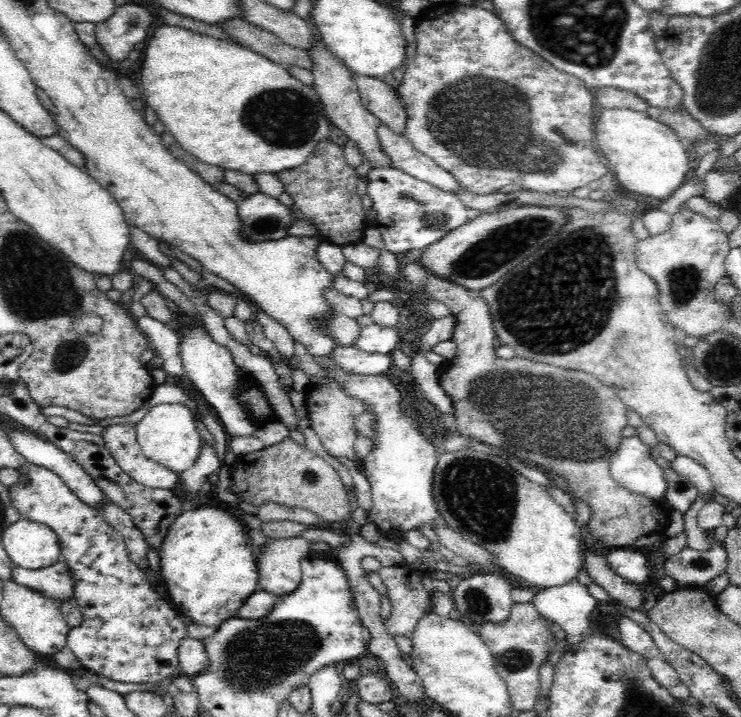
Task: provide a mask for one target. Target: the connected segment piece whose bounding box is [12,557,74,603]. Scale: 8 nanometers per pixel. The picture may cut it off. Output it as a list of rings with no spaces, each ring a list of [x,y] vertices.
[[[61,557],[52,566],[38,570],[28,570],[13,566],[12,580],[20,586],[42,593],[46,598],[57,603],[74,597],[74,574],[68,563]]]

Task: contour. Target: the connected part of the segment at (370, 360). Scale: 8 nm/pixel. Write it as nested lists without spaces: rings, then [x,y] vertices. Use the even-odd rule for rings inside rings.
[[[337,346],[330,357],[334,358],[336,365],[342,366],[342,369],[359,375],[384,374],[393,362],[390,355],[367,353],[354,346]]]

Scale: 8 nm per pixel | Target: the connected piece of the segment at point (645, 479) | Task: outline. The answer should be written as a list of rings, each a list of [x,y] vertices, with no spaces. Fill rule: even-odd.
[[[638,435],[623,437],[620,443],[617,452],[610,457],[609,471],[613,479],[633,494],[644,495],[656,502],[663,502],[666,479],[664,479],[662,467],[651,456],[651,449],[640,440]]]

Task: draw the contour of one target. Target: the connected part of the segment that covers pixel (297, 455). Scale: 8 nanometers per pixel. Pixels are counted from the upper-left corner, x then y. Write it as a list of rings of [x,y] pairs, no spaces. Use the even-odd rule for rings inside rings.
[[[290,437],[264,450],[236,458],[232,464],[228,490],[230,494],[257,507],[264,502],[275,502],[312,511],[324,521],[324,525],[349,520],[355,507],[349,488],[344,486],[338,472],[324,459],[305,446],[296,444]]]

